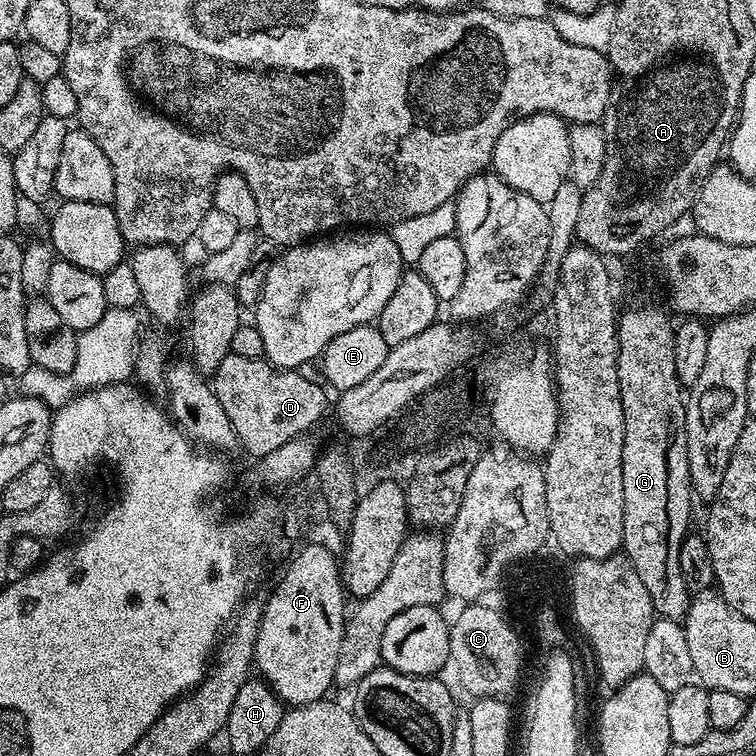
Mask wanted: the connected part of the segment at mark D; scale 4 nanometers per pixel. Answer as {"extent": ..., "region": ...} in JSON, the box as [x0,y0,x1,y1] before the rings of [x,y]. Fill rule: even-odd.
{"extent":[210,352,330,458],"region":[[[229,352],[218,364],[218,370],[211,373],[210,383],[218,402],[222,402],[222,410],[226,410],[226,418],[230,418],[230,426],[234,426],[239,447],[244,447],[252,458],[259,458],[278,450],[290,438],[312,430],[324,411],[329,411],[330,396],[328,400],[323,383],[307,380],[303,371],[275,368],[254,356]]]}

